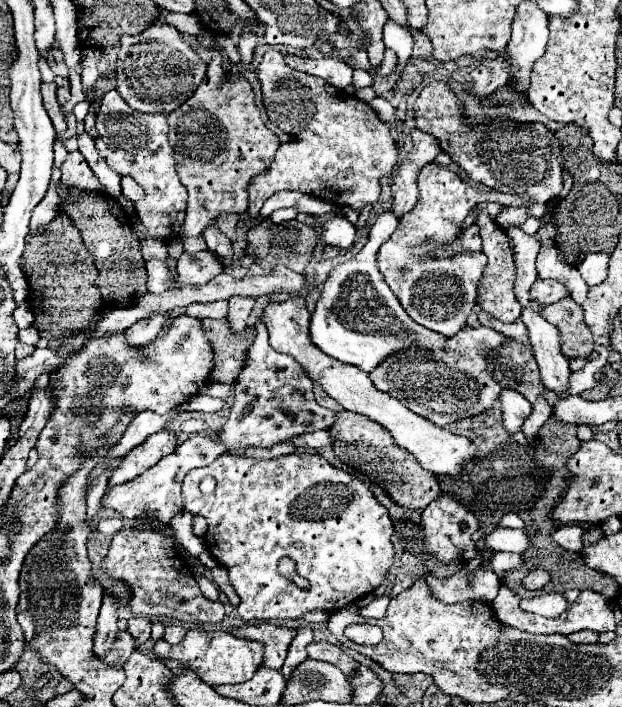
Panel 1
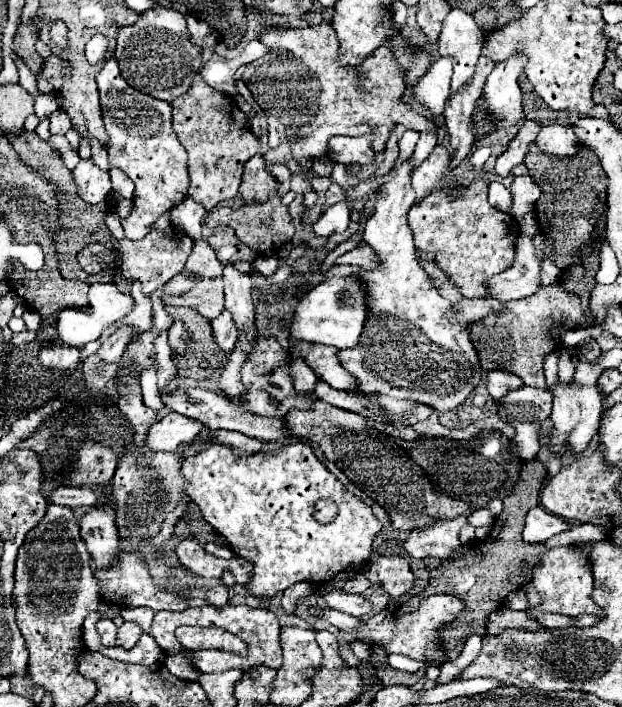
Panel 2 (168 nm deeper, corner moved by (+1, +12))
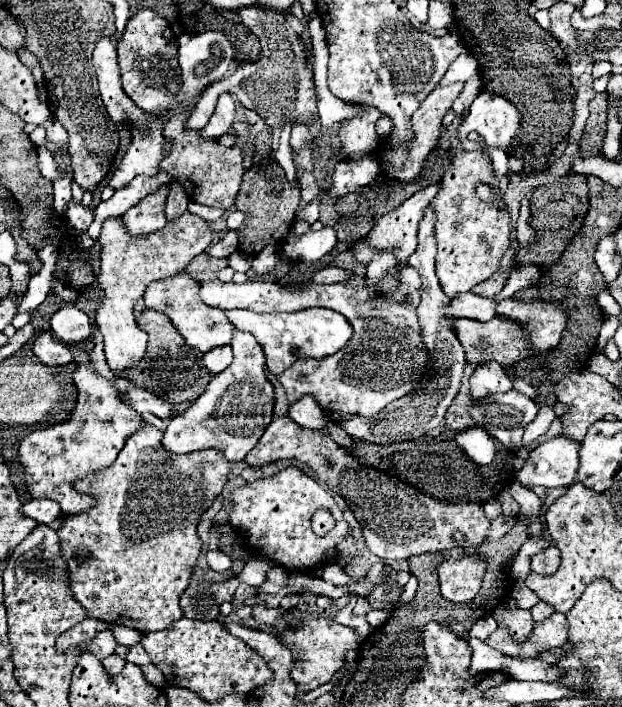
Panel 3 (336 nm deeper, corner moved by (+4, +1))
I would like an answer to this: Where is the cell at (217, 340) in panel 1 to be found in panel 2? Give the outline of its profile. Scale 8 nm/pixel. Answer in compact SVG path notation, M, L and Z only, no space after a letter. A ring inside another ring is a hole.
M168 306L174 320L182 320L188 332L192 332L192 344L188 346L188 356L172 356L180 376L192 380L204 380L216 374L224 360L224 350L216 344L210 322L184 306Z

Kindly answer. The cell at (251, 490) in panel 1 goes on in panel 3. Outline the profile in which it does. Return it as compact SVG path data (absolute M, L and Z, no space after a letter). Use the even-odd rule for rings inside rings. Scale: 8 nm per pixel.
M287 467L273 477L257 479L251 485L233 489L229 523L243 533L255 553L269 553L273 563L287 569L309 569L319 565L321 547L337 547L337 543L349 533L349 525L333 497L297 467ZM319 509L327 509L335 519L335 527L323 537L317 537L311 529L311 517Z

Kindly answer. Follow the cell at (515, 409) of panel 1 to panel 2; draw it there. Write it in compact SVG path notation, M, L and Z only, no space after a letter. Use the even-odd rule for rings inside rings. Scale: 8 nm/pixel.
M488 372L488 392L494 400L500 400L506 396L506 392L522 388L524 382L510 372Z

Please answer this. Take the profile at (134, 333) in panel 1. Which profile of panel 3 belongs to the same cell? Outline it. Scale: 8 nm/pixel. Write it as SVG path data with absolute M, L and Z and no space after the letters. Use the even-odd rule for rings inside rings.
M91 365L79 367L73 373L73 381L77 385L77 403L71 415L49 429L29 433L19 443L19 463L25 469L25 483L31 497L49 497L71 515L87 511L93 503L91 495L75 493L71 483L89 471L109 467L125 447L125 441L143 427L141 415L125 407L125 403L117 399L117 389L109 385L107 379L99 377Z

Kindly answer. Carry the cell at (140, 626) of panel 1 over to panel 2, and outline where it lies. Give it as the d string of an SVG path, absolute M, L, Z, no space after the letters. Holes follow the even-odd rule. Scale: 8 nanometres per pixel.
M124 622L118 628L118 642L116 642L116 646L132 648L138 642L140 636L142 636L142 628L136 622Z

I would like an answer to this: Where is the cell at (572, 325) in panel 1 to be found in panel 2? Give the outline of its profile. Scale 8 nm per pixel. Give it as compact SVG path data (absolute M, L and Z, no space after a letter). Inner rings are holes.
M552 284L540 288L534 296L506 302L504 312L496 316L486 316L472 324L472 342L476 344L480 364L486 372L506 370L524 380L526 386L546 388L544 380L544 360L550 352L560 346L562 330L572 330L584 326L586 314L582 310L580 298L574 292L562 288L562 284Z

